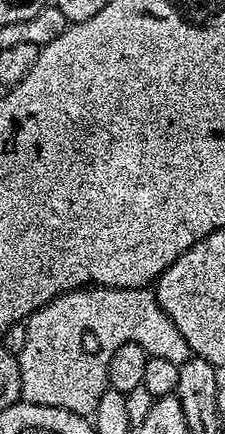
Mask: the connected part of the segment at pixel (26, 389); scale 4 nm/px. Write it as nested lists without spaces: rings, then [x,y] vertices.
[[[84,286],[53,298],[41,306],[26,321],[25,350],[19,355],[21,366],[21,390],[23,400],[28,404],[44,404],[54,408],[64,408],[79,416],[90,417],[94,413],[98,400],[109,388],[107,371],[109,358],[117,346],[122,344],[142,344],[148,356],[169,358],[169,362],[181,365],[193,356],[191,348],[181,338],[181,330],[173,326],[173,318],[161,310],[159,299],[150,287],[142,288],[105,288],[102,286]]]

